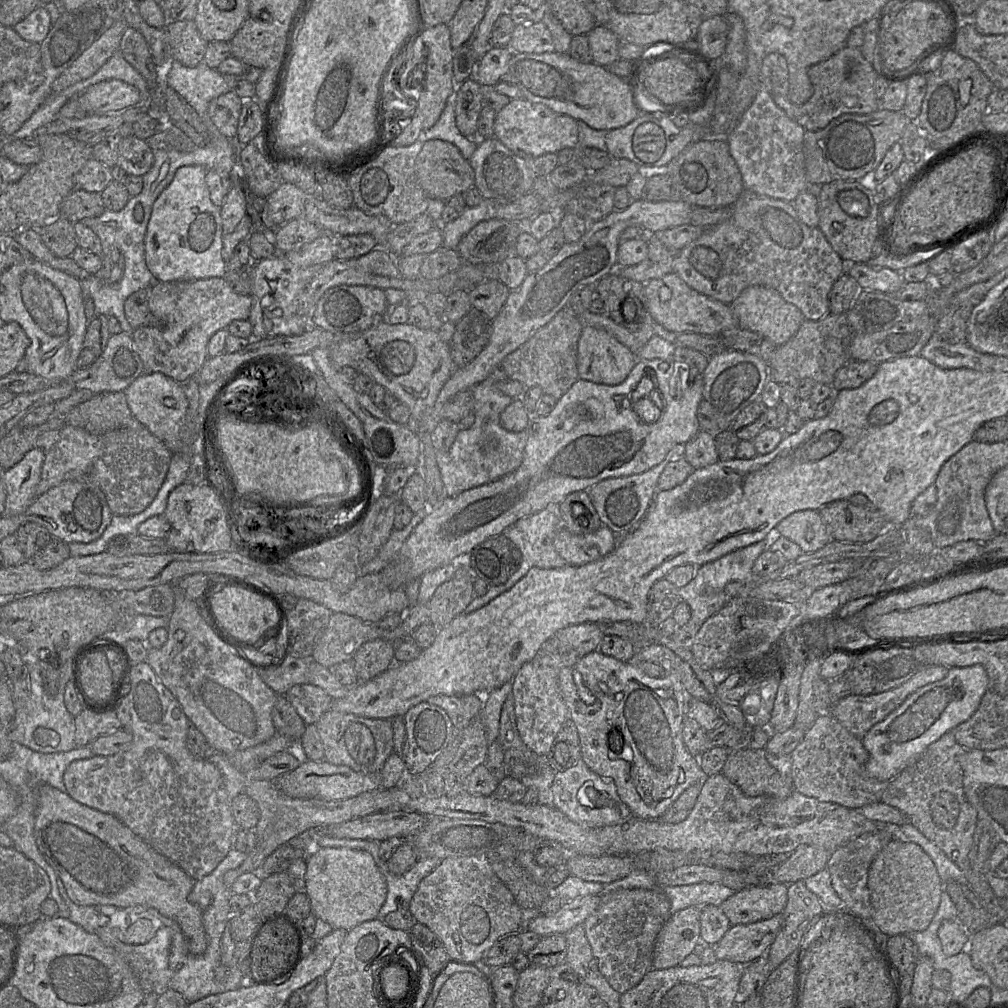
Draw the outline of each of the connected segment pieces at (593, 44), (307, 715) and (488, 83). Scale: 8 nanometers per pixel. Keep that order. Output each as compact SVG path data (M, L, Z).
M596 25L587 36L593 63L609 67L619 60L621 40L606 25Z
M297 684L284 695L306 725L314 724L330 710L333 699L320 687Z
M491 47L477 62L473 78L483 88L493 88L501 76L509 71L509 61L513 55L512 49L506 47Z

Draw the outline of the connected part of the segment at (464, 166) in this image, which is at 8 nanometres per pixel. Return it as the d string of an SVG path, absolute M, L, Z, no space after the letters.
M431 139L424 145L416 157L415 170L418 183L430 199L447 201L457 194L463 194L475 184L475 174L469 161L452 143L440 139Z

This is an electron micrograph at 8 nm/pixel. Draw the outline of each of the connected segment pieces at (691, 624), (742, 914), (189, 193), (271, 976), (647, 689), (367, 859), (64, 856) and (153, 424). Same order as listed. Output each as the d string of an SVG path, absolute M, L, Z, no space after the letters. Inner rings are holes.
M773 529L768 536L759 542L735 550L715 561L708 562L696 568L693 579L685 586L679 588L681 599L686 602L691 609L691 618L676 632L681 635L681 642L688 644L697 634L703 623L713 614L722 609L731 599L725 592L725 586L732 581L742 581L749 579L752 575L752 567L758 556L768 549L769 541L776 530Z
M764 883L736 891L720 904L730 925L749 924L783 912L788 884Z
M185 165L178 168L171 183L162 191L162 193L154 202L151 217L147 226L144 243L146 264L148 269L156 278L156 281L194 281L212 277L224 277L226 274L227 262L222 257L224 233L222 228L221 207L216 206L211 201L209 189L206 184L207 172L208 170L200 165Z
M284 914L266 920L252 940L250 982L268 984L287 978L296 968L300 957L300 935L297 925Z
M595 650L583 657L573 667L563 667L558 674L559 687L562 698L569 709L569 719L571 719L578 731L581 744L581 759L596 774L601 777L611 779L617 789L617 793L622 802L630 809L632 816L644 820L659 820L661 815L672 805L674 801L690 786L696 783L702 783L707 777L699 764L699 757L692 755L686 748L683 737L684 714L684 690L680 678L673 671L663 678L653 678L642 672L633 662L622 662L616 658L604 655L599 650ZM581 691L586 697L587 694L594 696L595 702L588 705L581 697Z
M346 847L312 848L306 862L306 894L315 918L347 931L377 918L386 900L387 883L370 853Z
M43 784L39 788L34 834L39 851L61 877L74 904L151 907L179 924L190 954L205 952L208 941L202 912L187 899L196 881L114 815L85 806Z
M160 372L142 373L124 393L133 417L162 441L172 454L189 451L180 438L188 409L188 399L181 383Z

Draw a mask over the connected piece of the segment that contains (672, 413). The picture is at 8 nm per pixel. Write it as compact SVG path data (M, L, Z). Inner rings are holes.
M651 359L651 360L637 360L636 365L629 373L627 378L618 385L604 385L604 384L597 384L591 381L578 379L571 388L560 398L558 399L555 407L553 410L546 416L539 416L539 415L532 415L531 420L528 425L529 436L528 441L525 447L523 460L521 465L513 472L496 479L490 483L484 484L482 486L472 488L466 490L455 497L447 497L444 502L436 509L431 510L430 513L423 519L423 521L418 524L415 529L412 531L400 552L396 556L396 558L386 566L380 573L381 573L381 580L390 590L397 590L400 588L404 588L407 583L410 581L421 578L422 575L428 571L432 571L439 567L445 566L450 563L454 563L459 561L461 558L469 554L477 545L481 544L485 540L500 535L505 532L505 530L513 525L519 519L535 514L544 508L547 507L549 503L562 503L565 498L577 491L588 491L592 486L599 483L602 480L608 478L615 478L615 477L623 477L623 476L630 476L635 474L641 474L649 469L653 468L654 466L660 464L669 453L669 451L676 446L677 444L686 444L689 440L691 440L699 431L700 427L698 424L697 419L697 411L700 402L703 399L703 385L704 379L701 378L700 375L697 375L693 382L689 382L689 374L686 370L686 365L681 363L676 363L674 360L663 360L663 359ZM644 376L650 376L654 383L656 390L653 390L652 393L652 400L656 403L652 404L652 408L657 408L660 411L659 418L653 423L644 422L633 410L633 404L636 402L631 401L631 394L638 386L640 380Z

